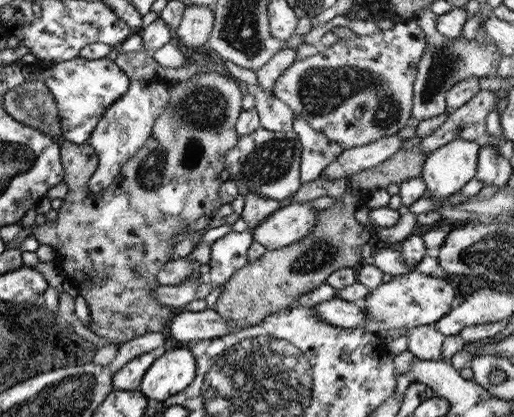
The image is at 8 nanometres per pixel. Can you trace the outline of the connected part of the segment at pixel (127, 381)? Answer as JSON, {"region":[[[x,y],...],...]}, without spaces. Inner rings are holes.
{"region":[[[163,347],[136,356],[111,375],[114,390],[137,391],[147,367],[164,353]]]}

